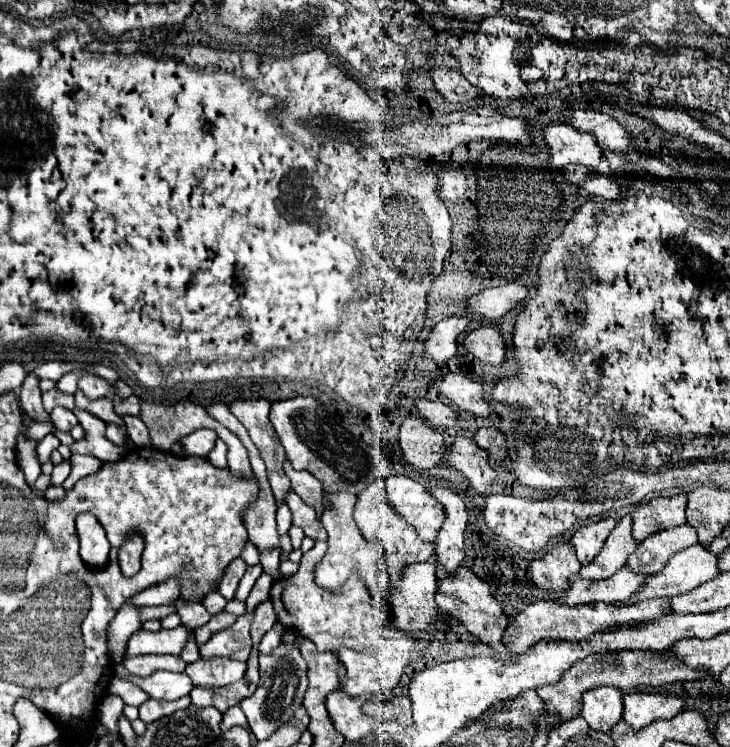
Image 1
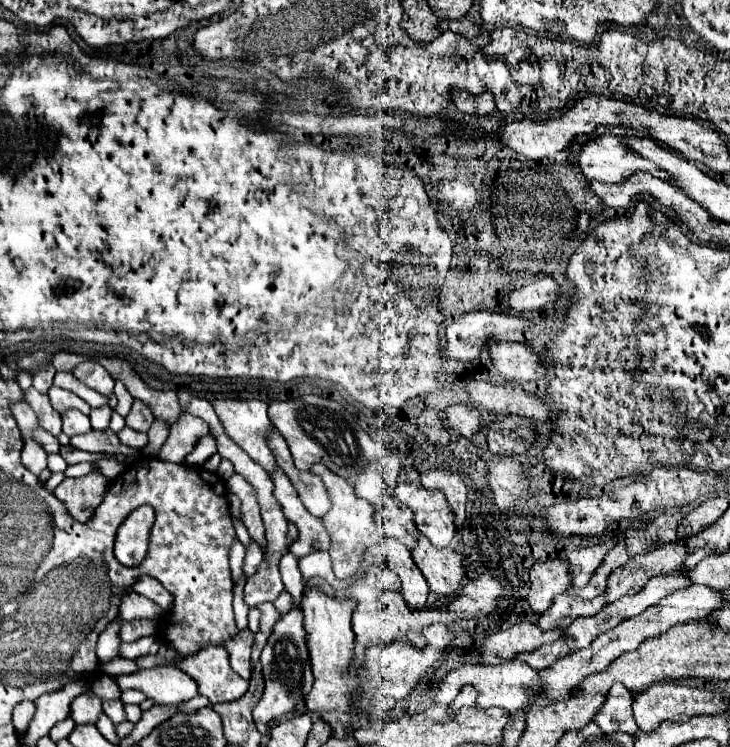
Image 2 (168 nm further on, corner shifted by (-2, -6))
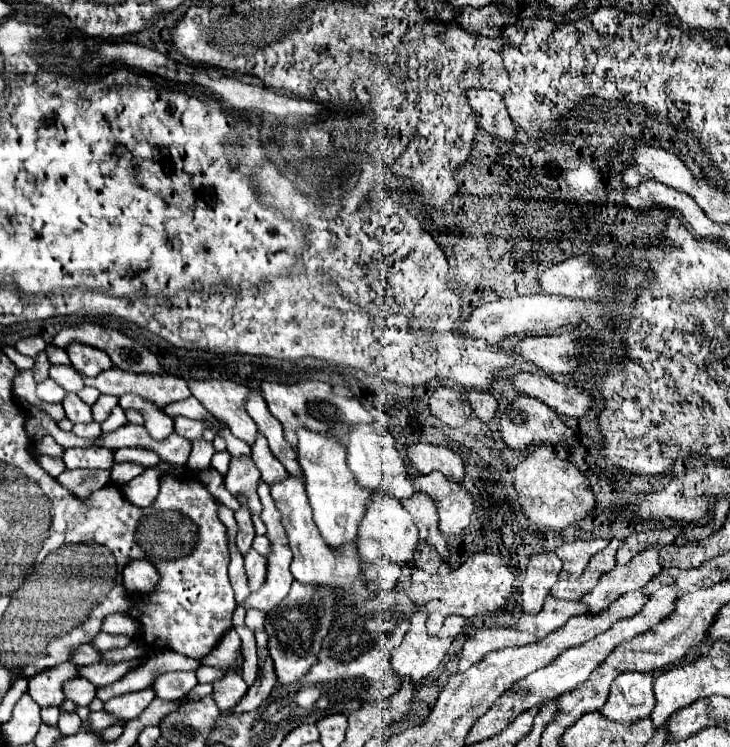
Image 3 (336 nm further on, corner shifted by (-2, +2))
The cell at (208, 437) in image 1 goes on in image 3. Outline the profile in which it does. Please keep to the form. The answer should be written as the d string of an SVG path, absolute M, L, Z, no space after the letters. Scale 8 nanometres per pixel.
M215 452L213 460L211 460L211 468L215 468L221 474L225 474L227 468L229 468L229 460L231 460L229 452Z

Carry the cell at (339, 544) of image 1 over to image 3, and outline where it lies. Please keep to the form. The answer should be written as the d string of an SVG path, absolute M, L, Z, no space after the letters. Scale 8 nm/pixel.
M305 428L297 432L299 436L299 464L305 474L305 488L313 508L315 524L323 536L323 540L333 548L341 550L345 544L351 544L357 538L357 524L367 512L371 502L371 492L359 488L345 460L345 446L327 434L315 434Z

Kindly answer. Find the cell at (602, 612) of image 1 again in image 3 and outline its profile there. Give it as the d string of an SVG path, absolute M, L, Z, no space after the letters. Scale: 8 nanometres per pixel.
M487 628L479 630L475 636L465 640L459 658L459 670L467 670L491 650L501 650L507 646L521 646L521 632L517 628Z

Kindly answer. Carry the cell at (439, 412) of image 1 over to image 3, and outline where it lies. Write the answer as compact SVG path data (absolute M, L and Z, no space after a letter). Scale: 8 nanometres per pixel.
M467 390L467 394L463 394L463 396L469 402L471 412L477 412L477 418L481 418L483 422L493 418L493 414L497 410L497 400L489 392L485 392L485 390Z

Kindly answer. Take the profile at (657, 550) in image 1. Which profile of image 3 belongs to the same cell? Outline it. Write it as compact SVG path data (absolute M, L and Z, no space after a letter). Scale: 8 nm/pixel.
M647 548L639 552L629 564L617 564L611 572L605 572L599 584L581 600L589 606L589 612L597 614L609 608L609 604L621 594L643 588L661 568L663 566L659 564L659 548Z

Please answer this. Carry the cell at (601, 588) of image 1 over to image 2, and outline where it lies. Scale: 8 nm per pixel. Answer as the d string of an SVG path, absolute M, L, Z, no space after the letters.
M559 594L555 596L551 608L547 608L539 620L537 626L543 630L551 628L567 628L575 618L579 616L595 616L605 606L605 596L597 596L593 600L583 600L579 596Z

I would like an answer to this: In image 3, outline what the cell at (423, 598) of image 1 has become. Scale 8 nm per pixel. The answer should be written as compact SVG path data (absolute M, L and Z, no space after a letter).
M373 496L369 510L365 512L363 520L359 522L359 538L373 538L379 542L383 554L399 566L409 566L409 568L417 568L415 564L415 552L417 552L417 528L411 520L411 514L405 512L401 508L401 502L395 500L393 496Z

